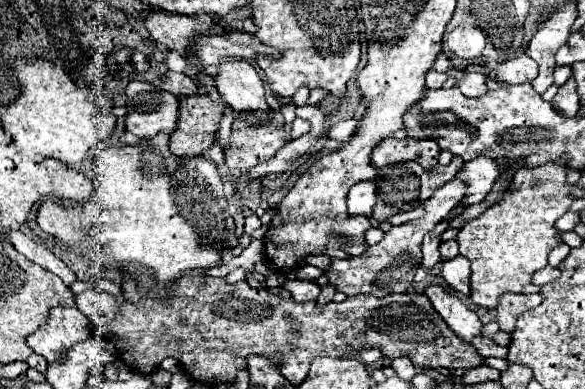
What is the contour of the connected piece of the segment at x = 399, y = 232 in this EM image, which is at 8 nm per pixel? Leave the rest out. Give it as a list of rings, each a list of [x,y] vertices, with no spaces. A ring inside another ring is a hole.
[[[452,179],[442,189],[436,189],[430,199],[424,203],[424,215],[420,219],[408,221],[398,227],[390,227],[390,231],[384,233],[384,239],[376,245],[366,247],[366,251],[358,257],[344,257],[344,259],[332,259],[330,267],[326,269],[326,277],[330,285],[334,285],[338,291],[350,295],[370,294],[374,297],[386,297],[388,293],[404,293],[412,281],[414,271],[422,265],[422,239],[428,231],[432,231],[452,209],[462,201],[466,185],[462,181]]]

